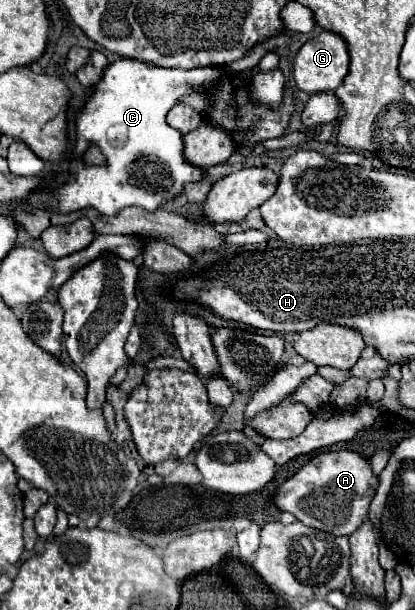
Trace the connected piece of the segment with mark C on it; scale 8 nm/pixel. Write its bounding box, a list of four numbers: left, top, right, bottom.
[26,59,224,215]

